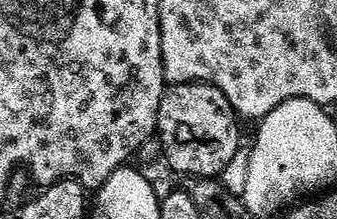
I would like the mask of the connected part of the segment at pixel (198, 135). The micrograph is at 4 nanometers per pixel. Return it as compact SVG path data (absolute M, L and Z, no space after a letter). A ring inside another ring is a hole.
M201 83L175 85L162 97L156 137L162 140L162 153L176 172L189 179L218 179L240 152L237 123L226 97L217 89Z

